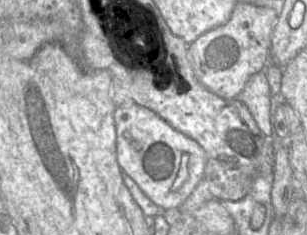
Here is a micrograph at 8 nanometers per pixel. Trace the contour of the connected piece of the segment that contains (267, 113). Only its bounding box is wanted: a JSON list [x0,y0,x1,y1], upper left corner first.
[238,70,274,136]

